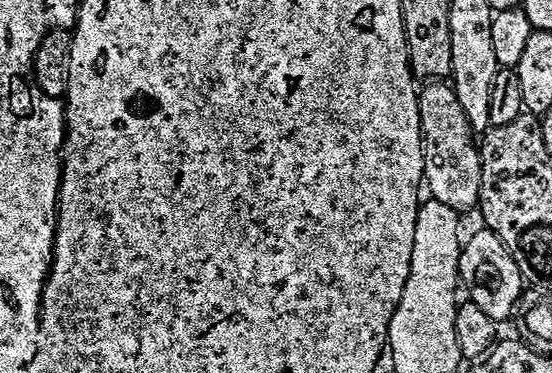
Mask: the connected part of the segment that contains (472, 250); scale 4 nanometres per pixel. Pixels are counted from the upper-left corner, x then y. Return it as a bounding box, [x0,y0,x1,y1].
[458,230,523,322]

